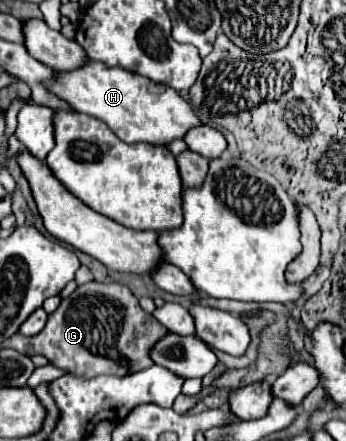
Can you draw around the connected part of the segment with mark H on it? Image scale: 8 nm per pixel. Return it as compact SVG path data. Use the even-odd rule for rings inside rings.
M88 60L82 68L72 72L60 72L58 80L50 84L58 96L74 104L76 112L84 112L108 124L108 128L124 142L148 142L148 144L170 144L172 140L184 138L190 128L200 126L200 118L192 106L172 88L152 82L136 72L124 68L108 68L102 62Z

